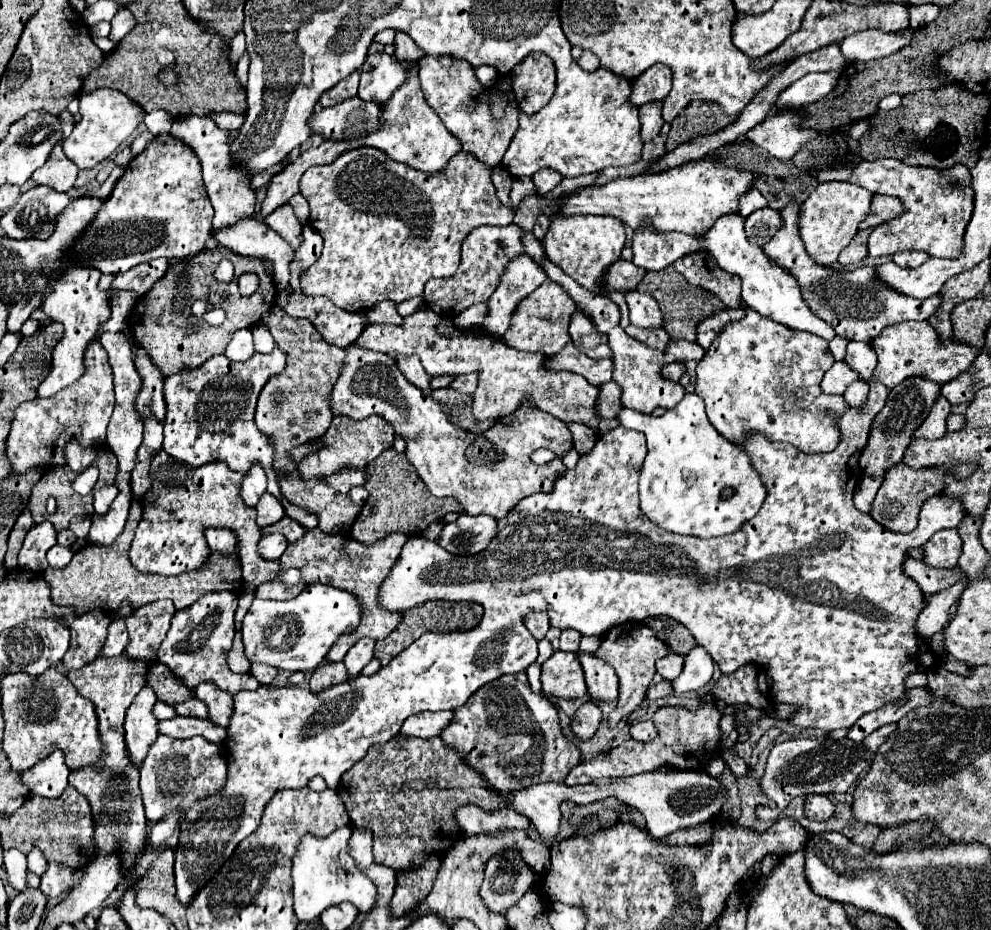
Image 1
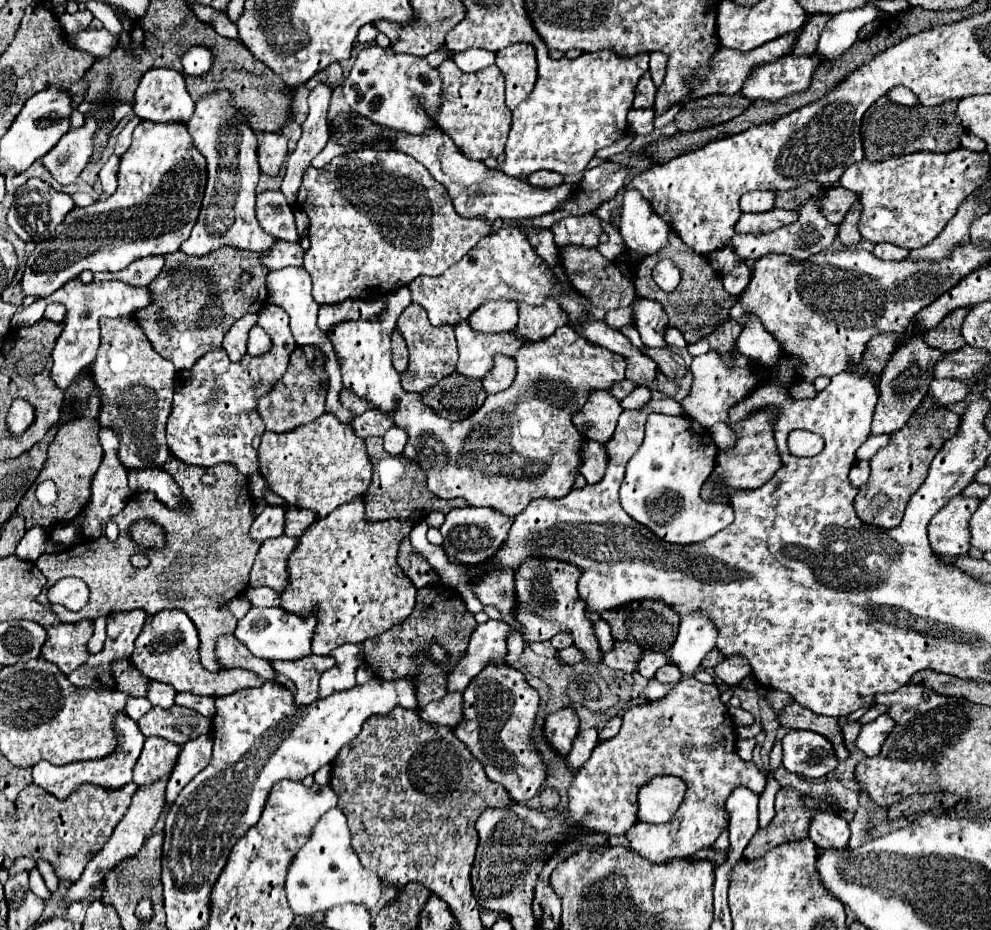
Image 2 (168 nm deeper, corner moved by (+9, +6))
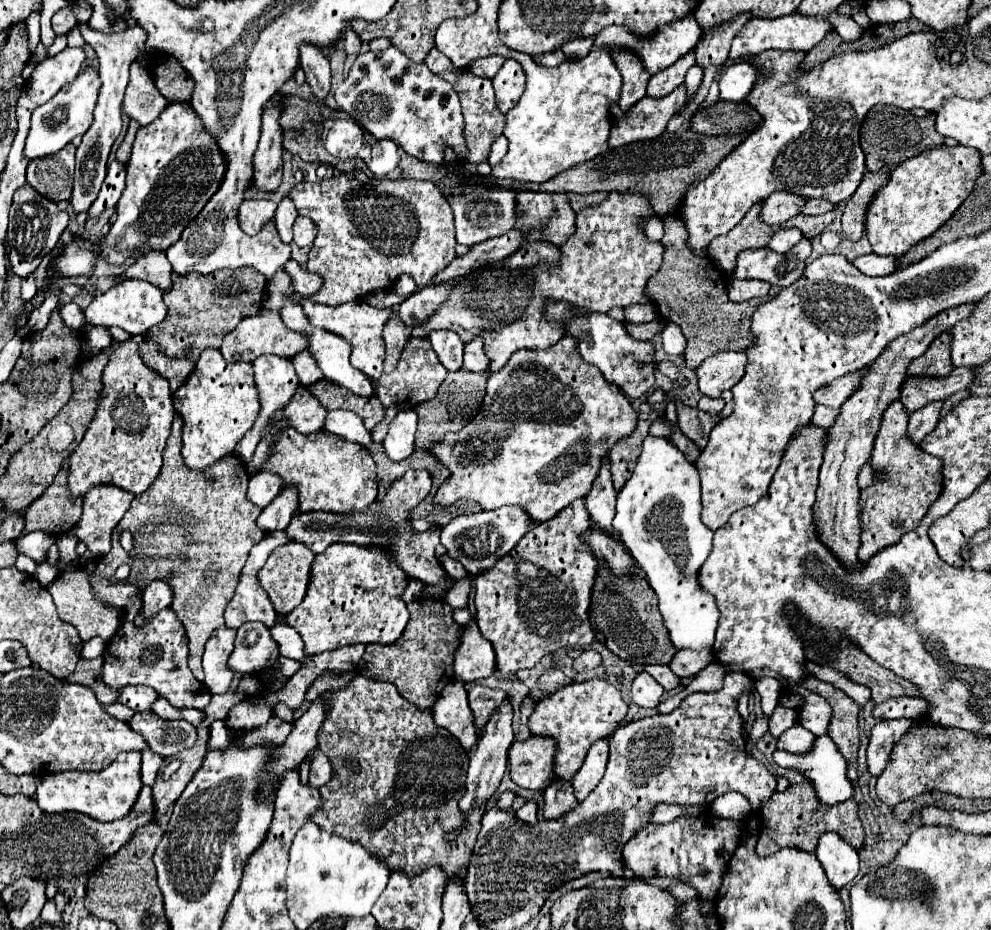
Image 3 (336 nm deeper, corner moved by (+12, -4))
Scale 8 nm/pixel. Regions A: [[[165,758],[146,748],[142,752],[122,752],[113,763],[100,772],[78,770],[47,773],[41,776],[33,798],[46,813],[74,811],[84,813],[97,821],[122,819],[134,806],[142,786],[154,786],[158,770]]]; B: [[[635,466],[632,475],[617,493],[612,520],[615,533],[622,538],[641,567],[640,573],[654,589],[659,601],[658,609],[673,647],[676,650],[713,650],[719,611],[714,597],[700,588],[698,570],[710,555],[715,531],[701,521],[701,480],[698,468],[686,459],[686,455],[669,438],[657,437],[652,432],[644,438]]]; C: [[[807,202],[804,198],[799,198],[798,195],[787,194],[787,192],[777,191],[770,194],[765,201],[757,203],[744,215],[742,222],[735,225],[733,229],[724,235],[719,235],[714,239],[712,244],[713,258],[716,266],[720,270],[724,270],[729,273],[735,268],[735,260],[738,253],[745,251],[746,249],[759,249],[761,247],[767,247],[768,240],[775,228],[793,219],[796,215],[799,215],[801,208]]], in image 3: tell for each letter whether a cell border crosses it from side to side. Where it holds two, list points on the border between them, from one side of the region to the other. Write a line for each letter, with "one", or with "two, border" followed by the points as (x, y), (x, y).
A: two, border (140, 753), (139, 777), (143, 785)
B: one
C: two, border (761, 203), (758, 208), (759, 219), (774, 228)

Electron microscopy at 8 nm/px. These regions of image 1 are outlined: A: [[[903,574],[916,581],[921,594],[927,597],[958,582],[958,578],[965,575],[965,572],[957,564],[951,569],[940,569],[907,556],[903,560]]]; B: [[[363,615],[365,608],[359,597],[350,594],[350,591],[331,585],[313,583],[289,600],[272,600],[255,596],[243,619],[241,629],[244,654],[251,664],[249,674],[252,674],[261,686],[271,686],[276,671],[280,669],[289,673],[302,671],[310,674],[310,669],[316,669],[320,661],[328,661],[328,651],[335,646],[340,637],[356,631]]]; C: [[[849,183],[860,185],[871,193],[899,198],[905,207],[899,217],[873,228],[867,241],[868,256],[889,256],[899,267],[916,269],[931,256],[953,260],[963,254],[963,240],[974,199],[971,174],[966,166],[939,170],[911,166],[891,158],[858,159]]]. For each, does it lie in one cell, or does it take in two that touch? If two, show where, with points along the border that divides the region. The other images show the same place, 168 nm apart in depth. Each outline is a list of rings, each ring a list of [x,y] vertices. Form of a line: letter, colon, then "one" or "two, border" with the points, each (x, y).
A: one
B: two, border (251, 664), (253, 662), (265, 663), (276, 670)
C: two, border (931, 255), (922, 250), (901, 250), (889, 256)

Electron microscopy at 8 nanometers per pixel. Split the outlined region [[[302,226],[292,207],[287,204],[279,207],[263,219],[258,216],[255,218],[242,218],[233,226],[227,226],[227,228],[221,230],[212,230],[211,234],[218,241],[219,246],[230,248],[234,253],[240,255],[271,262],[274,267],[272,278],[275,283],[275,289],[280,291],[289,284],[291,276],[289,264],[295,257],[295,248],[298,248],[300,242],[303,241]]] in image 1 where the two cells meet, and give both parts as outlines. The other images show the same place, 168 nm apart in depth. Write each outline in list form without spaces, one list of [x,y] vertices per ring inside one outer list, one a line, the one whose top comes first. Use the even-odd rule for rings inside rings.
[[[289,204],[279,207],[262,220],[267,227],[271,227],[282,239],[285,239],[286,243],[290,244],[290,247],[298,248],[300,242],[303,241],[303,225],[300,224]]]
[[[260,217],[242,218],[233,226],[227,226],[227,228],[221,230],[212,230],[211,234],[218,241],[219,246],[230,248],[234,253],[240,255],[271,262],[274,267],[272,278],[275,283],[275,289],[280,291],[287,287],[291,276],[289,264],[295,257],[295,248],[290,247],[290,244],[286,243],[285,239],[282,239],[274,229],[267,227]]]

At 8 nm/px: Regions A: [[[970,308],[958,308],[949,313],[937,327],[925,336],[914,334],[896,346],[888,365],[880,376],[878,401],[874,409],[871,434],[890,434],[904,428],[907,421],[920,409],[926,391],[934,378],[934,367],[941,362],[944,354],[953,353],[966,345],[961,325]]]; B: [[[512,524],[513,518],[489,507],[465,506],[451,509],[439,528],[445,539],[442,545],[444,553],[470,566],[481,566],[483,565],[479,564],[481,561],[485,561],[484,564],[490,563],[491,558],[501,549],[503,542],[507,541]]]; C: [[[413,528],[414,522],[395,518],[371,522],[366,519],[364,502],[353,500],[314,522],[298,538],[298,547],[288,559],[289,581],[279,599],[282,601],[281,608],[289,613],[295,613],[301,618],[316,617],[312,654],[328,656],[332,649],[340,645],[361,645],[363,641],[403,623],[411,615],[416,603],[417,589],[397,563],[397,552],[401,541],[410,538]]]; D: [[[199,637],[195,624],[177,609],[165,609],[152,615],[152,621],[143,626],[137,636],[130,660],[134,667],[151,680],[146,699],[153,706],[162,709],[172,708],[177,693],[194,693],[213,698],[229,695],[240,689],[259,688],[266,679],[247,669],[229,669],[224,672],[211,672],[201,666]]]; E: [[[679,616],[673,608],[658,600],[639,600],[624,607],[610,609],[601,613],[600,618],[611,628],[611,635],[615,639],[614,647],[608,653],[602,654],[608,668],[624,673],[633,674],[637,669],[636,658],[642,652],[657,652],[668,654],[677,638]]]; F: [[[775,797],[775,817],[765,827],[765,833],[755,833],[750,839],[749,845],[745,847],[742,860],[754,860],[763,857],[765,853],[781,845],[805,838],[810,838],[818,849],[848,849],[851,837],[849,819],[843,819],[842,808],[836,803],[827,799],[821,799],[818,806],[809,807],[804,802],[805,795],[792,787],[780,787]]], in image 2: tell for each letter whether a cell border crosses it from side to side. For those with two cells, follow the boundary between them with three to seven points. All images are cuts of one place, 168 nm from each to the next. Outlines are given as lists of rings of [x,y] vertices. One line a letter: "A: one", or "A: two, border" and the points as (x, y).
A: two, border (924, 336), (923, 341), (926, 344), (930, 347), (938, 348), (944, 353)
B: one
C: one
D: two, border (151, 681), (156, 680), (168, 684), (175, 694)
E: two, border (615, 642), (629, 640), (638, 645), (643, 651)
F: two, border (842, 815), (820, 809), (811, 818), (808, 837)

